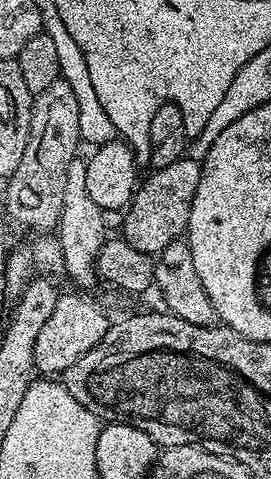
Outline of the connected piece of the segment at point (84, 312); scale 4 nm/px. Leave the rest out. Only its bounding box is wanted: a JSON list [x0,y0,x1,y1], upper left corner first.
[35,292,110,374]

